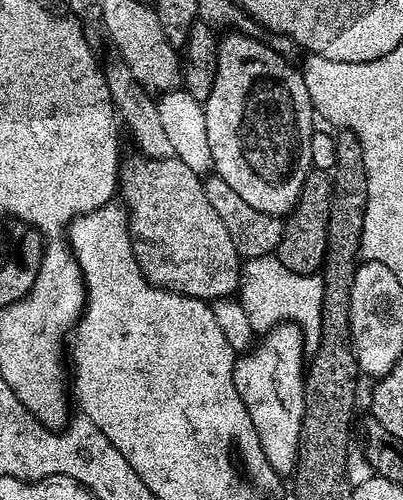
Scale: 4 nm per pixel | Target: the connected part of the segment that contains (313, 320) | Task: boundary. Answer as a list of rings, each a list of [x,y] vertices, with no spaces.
[[[278,257],[248,259],[241,267],[237,298],[249,317],[249,325],[253,325],[256,333],[272,331],[279,323],[295,323],[303,331],[304,344],[311,349],[318,347],[322,333],[323,303],[323,281],[318,274],[293,273],[293,269],[285,269],[285,265],[281,265]]]

